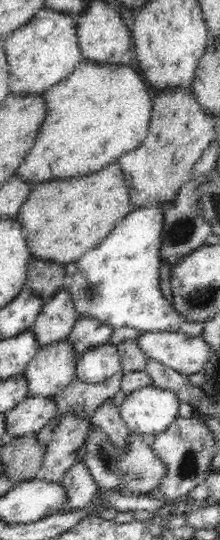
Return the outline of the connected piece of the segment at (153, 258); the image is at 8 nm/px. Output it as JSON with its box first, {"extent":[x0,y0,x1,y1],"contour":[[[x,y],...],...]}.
{"extent":[67,203,203,336],"contour":[[[170,203],[133,208],[97,246],[76,262],[72,285],[67,287],[73,298],[77,317],[93,317],[112,329],[132,327],[141,332],[182,332],[200,336],[203,325],[181,316],[160,290],[160,244],[163,238],[164,210]]]}

